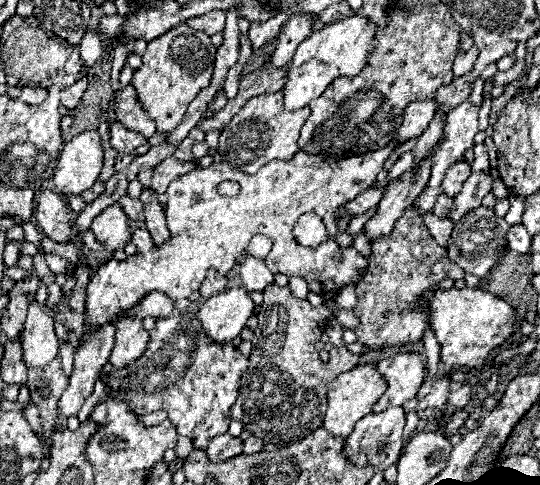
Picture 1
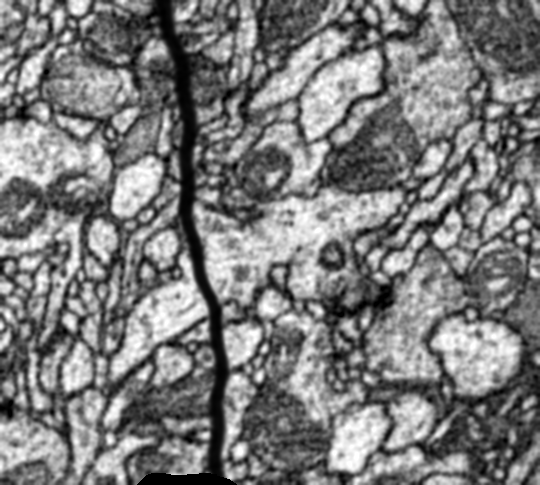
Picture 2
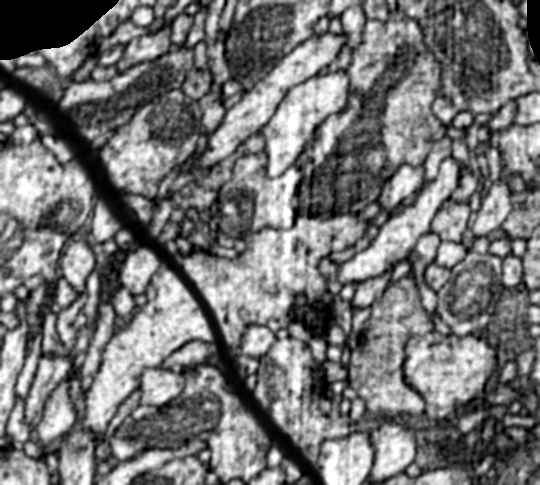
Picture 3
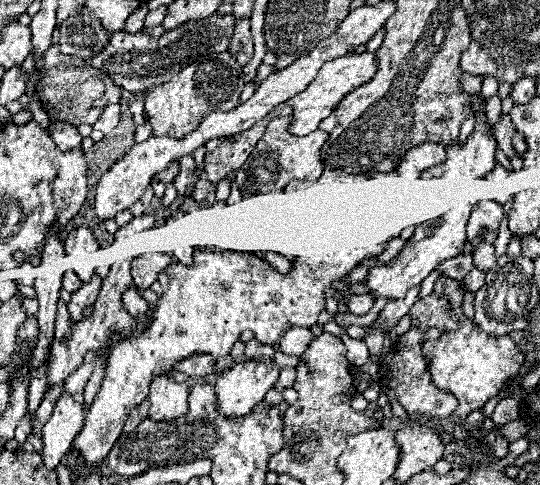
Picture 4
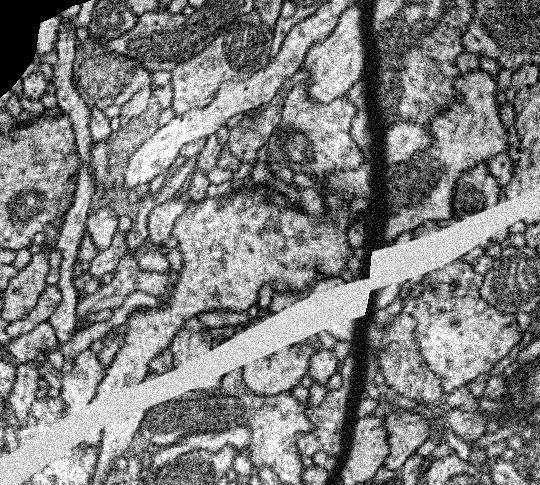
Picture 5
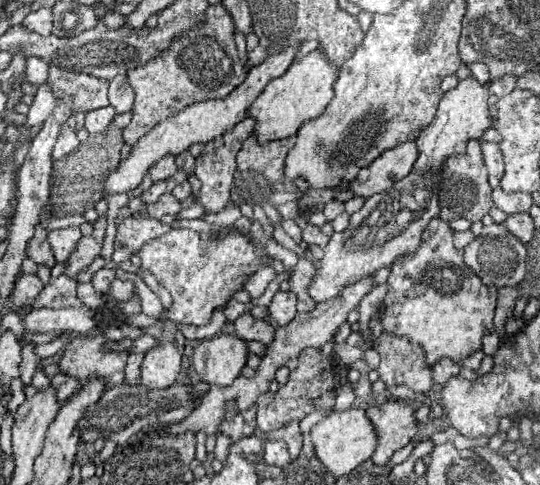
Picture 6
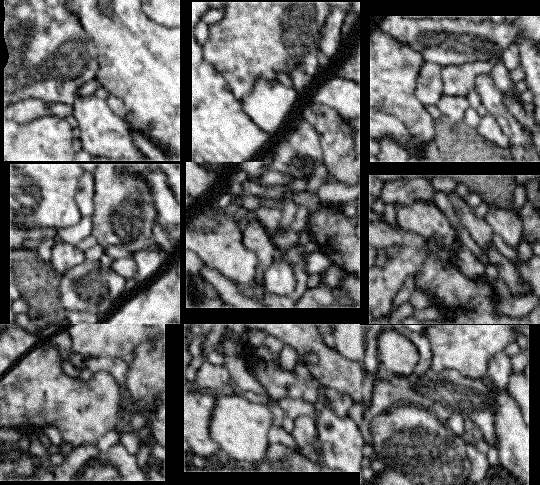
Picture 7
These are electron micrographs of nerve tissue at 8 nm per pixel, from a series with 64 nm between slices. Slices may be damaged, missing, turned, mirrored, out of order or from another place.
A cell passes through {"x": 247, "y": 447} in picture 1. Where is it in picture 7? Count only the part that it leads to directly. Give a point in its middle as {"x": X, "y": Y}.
{"x": 299, "y": 408}

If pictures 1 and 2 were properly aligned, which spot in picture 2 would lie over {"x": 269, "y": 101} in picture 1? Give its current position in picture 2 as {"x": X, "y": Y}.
{"x": 290, "y": 129}

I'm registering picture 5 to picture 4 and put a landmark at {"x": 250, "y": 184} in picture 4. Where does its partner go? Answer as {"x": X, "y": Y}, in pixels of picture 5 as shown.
{"x": 281, "y": 157}

